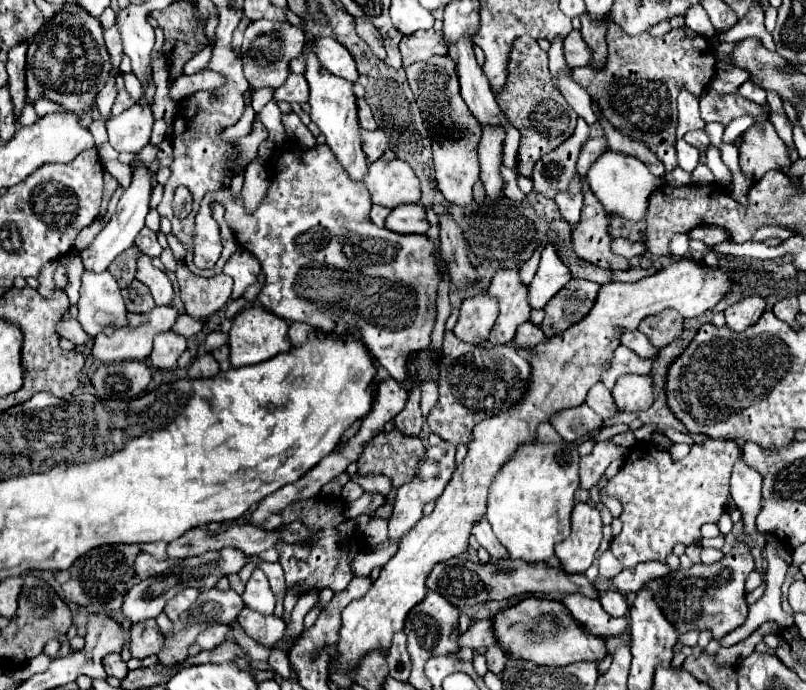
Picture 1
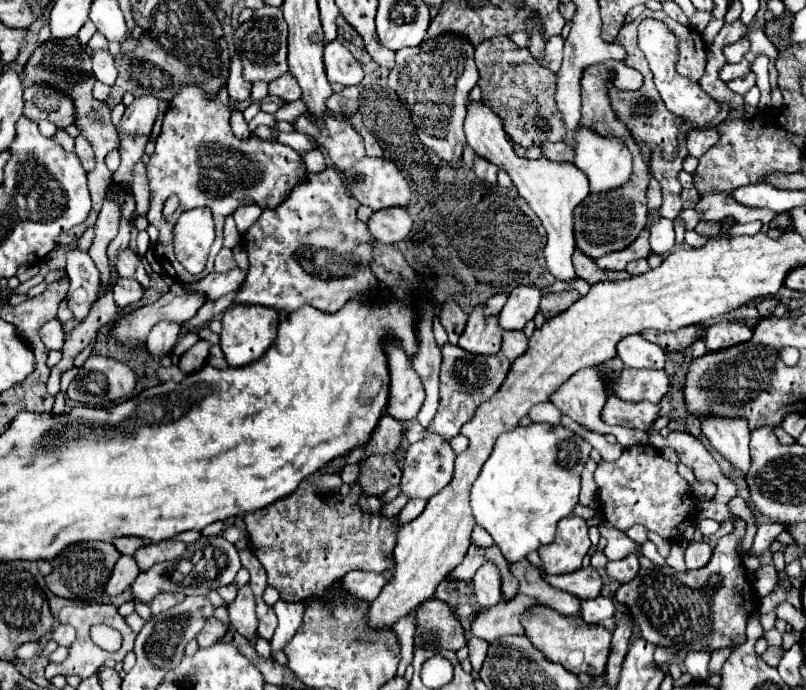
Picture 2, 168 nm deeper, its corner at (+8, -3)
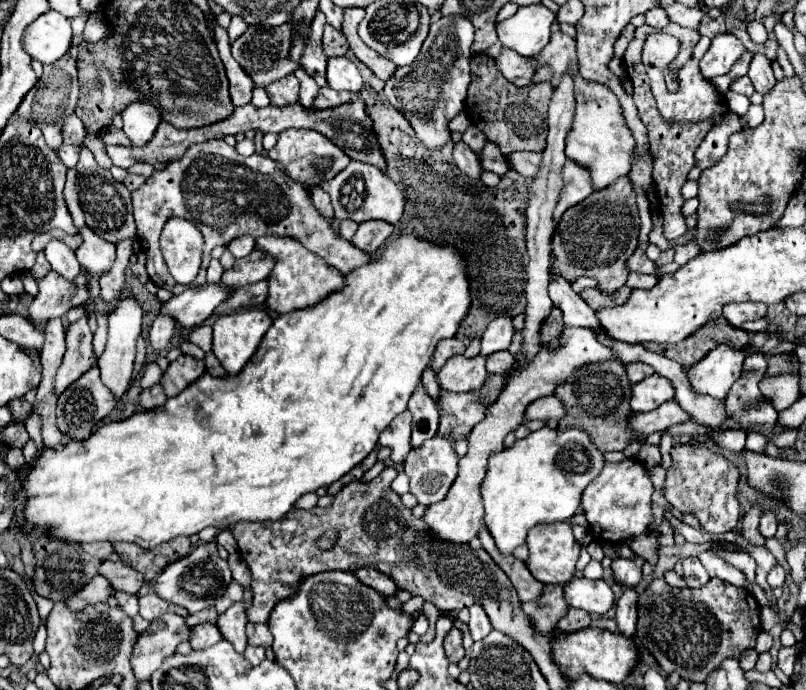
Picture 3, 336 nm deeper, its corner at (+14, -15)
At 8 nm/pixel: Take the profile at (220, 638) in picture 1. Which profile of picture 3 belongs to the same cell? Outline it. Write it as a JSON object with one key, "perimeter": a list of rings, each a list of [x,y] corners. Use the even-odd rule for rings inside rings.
{"perimeter":[[[198,624],[192,628],[192,634],[190,634],[190,646],[194,650],[204,650],[204,648],[210,648],[214,646],[216,642],[220,642],[222,636],[220,636],[220,630],[216,628],[216,624]]]}

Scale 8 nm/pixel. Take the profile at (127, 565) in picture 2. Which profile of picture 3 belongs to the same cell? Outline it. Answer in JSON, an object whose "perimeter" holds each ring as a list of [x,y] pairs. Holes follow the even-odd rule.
{"perimeter":[[[94,576],[76,596],[68,598],[66,606],[70,610],[84,610],[88,604],[100,604],[100,602],[108,602],[114,594],[112,584],[108,584],[108,580],[104,580],[104,576]]]}

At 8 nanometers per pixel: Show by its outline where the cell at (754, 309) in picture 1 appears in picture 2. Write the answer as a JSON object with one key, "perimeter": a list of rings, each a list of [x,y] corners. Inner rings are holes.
{"perimeter":[[[720,322],[706,330],[704,342],[708,352],[718,352],[742,342],[748,342],[752,338],[752,330],[746,328],[744,322]]]}

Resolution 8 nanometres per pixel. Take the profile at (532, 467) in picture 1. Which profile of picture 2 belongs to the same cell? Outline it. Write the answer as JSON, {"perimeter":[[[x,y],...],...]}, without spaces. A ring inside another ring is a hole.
{"perimeter":[[[530,424],[526,428],[516,426],[498,436],[490,458],[486,460],[478,480],[470,492],[470,506],[476,522],[494,538],[508,562],[526,558],[528,552],[538,550],[554,540],[556,524],[560,518],[572,514],[580,494],[580,472],[590,458],[592,446],[576,436],[562,424]]]}

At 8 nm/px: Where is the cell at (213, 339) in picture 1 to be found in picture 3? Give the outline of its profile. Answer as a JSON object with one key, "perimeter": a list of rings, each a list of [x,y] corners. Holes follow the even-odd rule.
{"perimeter":[[[182,354],[178,360],[170,362],[168,370],[164,372],[160,384],[164,386],[166,396],[180,394],[188,384],[198,380],[204,374],[204,360],[196,360],[192,356]]]}

